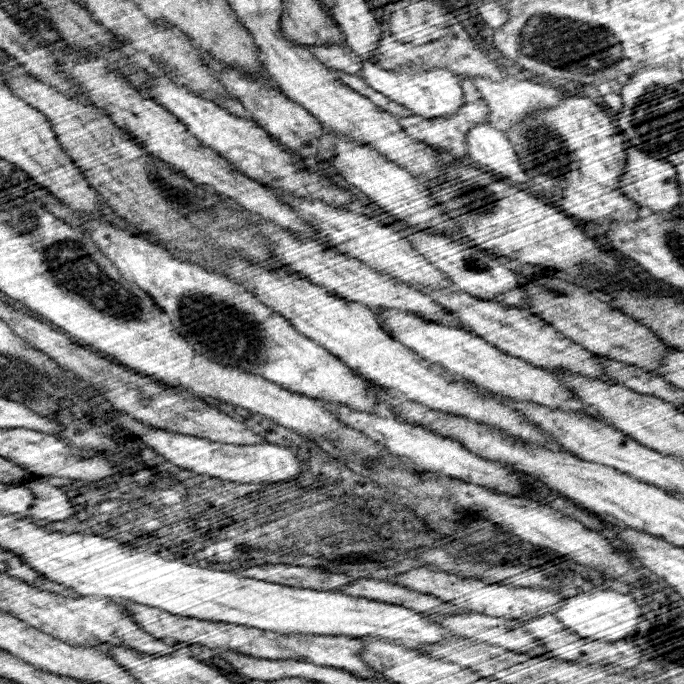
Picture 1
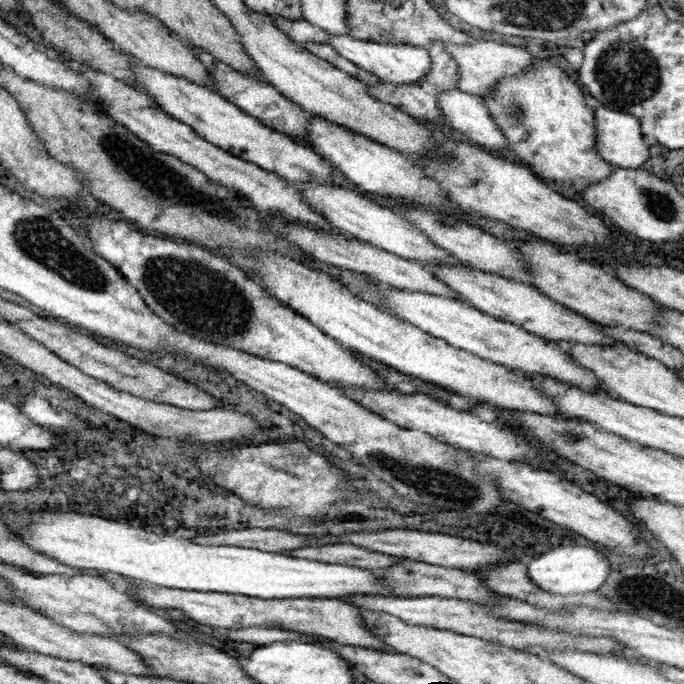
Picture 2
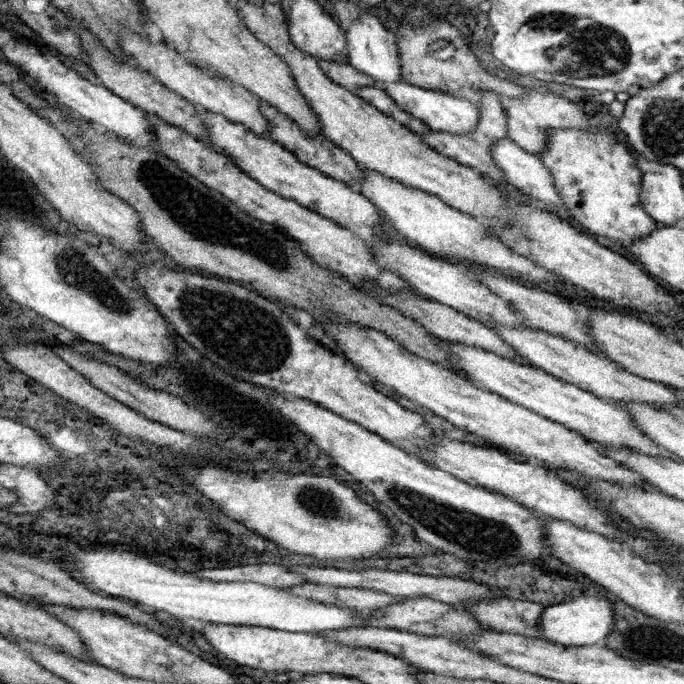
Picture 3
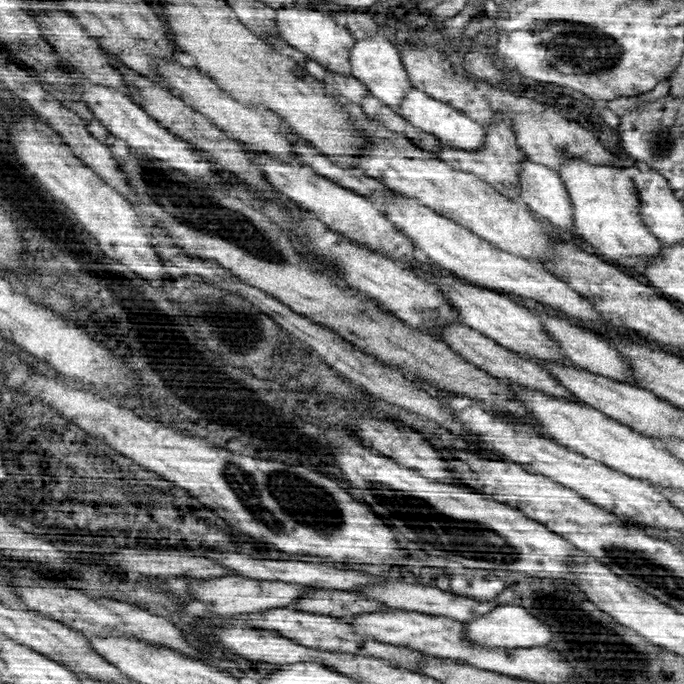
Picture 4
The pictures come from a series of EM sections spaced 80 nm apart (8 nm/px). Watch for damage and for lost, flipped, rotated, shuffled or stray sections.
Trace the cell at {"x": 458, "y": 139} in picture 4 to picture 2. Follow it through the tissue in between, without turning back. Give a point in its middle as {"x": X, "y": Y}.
{"x": 398, "y": 63}

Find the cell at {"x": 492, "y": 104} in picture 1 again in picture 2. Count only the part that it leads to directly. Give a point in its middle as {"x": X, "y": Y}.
{"x": 483, "y": 66}

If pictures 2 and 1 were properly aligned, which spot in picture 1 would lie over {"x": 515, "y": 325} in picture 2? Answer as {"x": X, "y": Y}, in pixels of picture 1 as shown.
{"x": 546, "y": 370}

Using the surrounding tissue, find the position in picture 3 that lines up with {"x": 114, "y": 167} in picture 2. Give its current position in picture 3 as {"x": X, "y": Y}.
{"x": 151, "y": 197}

